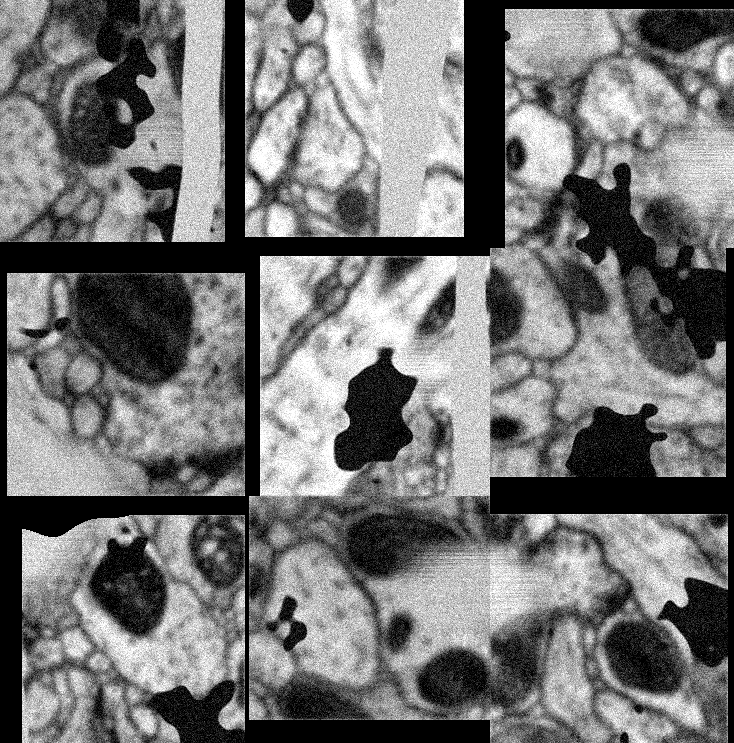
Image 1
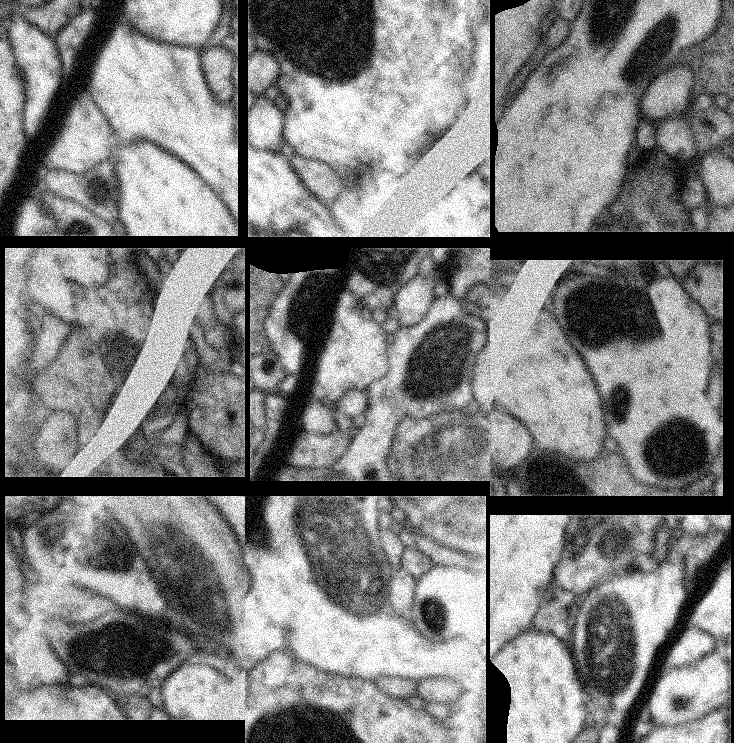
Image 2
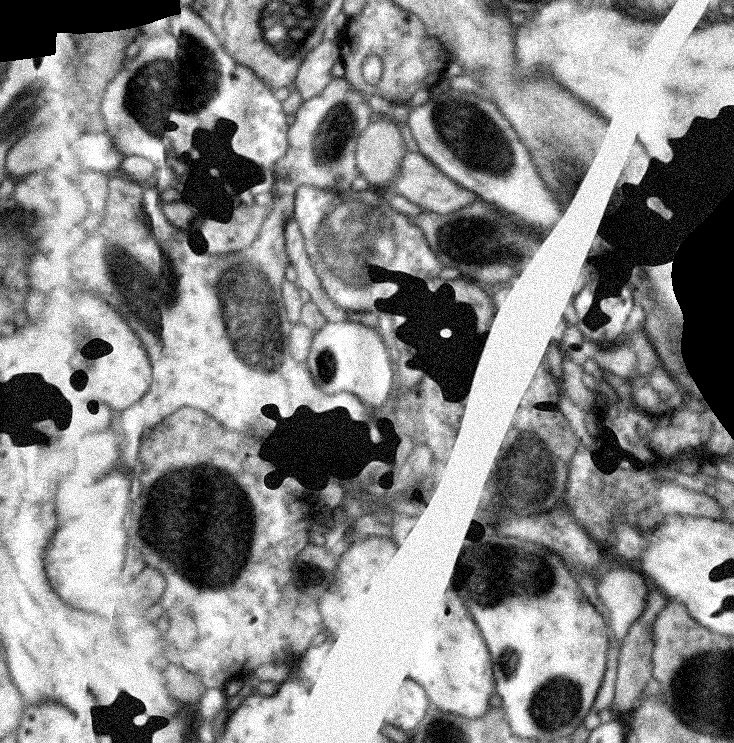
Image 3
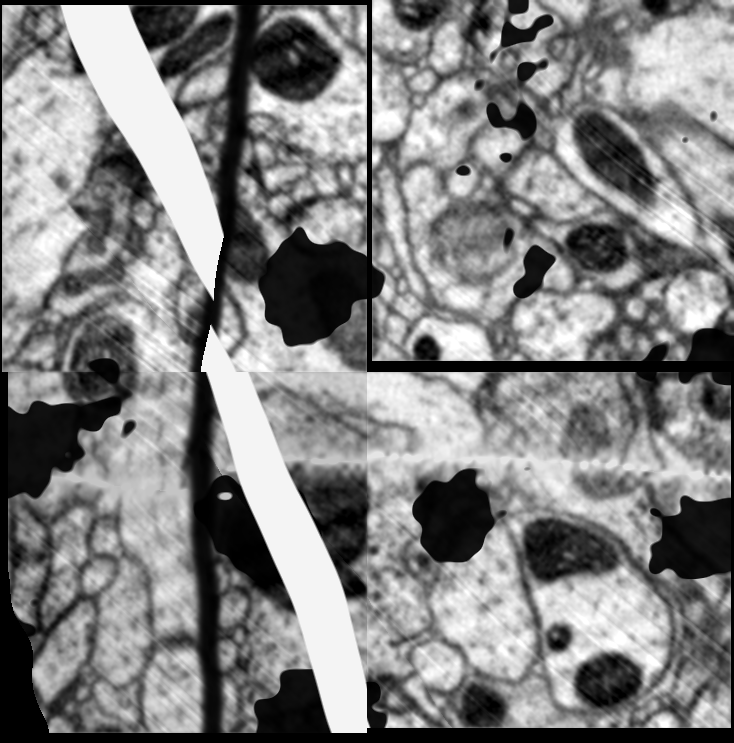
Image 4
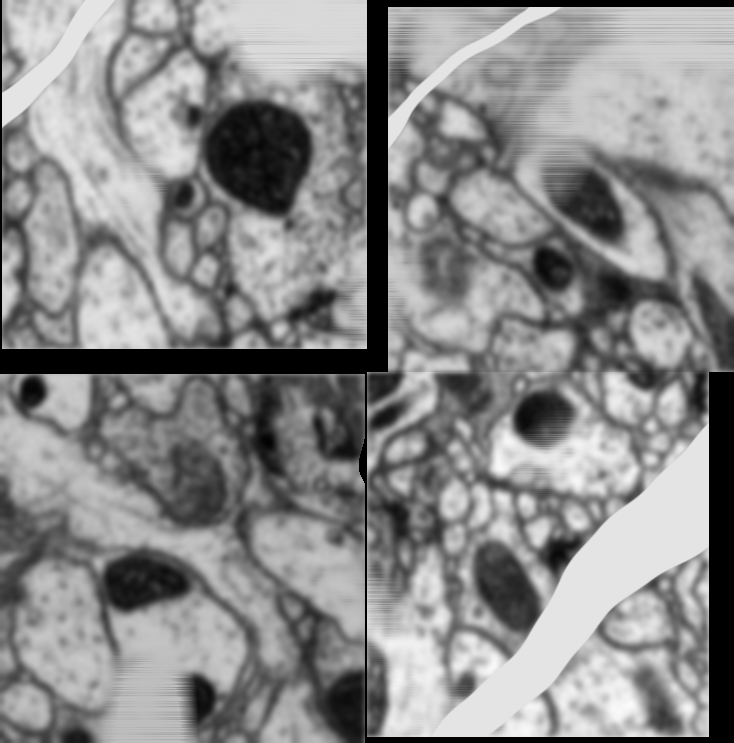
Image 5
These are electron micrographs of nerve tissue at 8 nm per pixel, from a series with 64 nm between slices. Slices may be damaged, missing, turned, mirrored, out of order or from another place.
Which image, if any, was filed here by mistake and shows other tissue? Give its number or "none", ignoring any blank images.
none

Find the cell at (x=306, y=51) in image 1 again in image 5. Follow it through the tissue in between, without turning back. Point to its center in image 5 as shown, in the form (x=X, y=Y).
(x=19, y=195)

